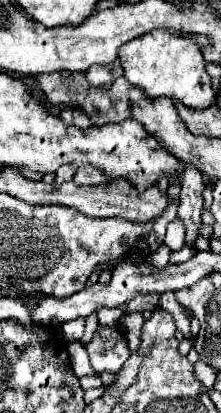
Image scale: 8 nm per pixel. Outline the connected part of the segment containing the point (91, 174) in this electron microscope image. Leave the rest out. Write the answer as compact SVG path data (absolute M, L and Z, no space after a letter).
M84 167L84 169L78 169L74 179L72 179L76 185L100 185L100 183L108 183L102 175L100 169L94 169L94 167Z

